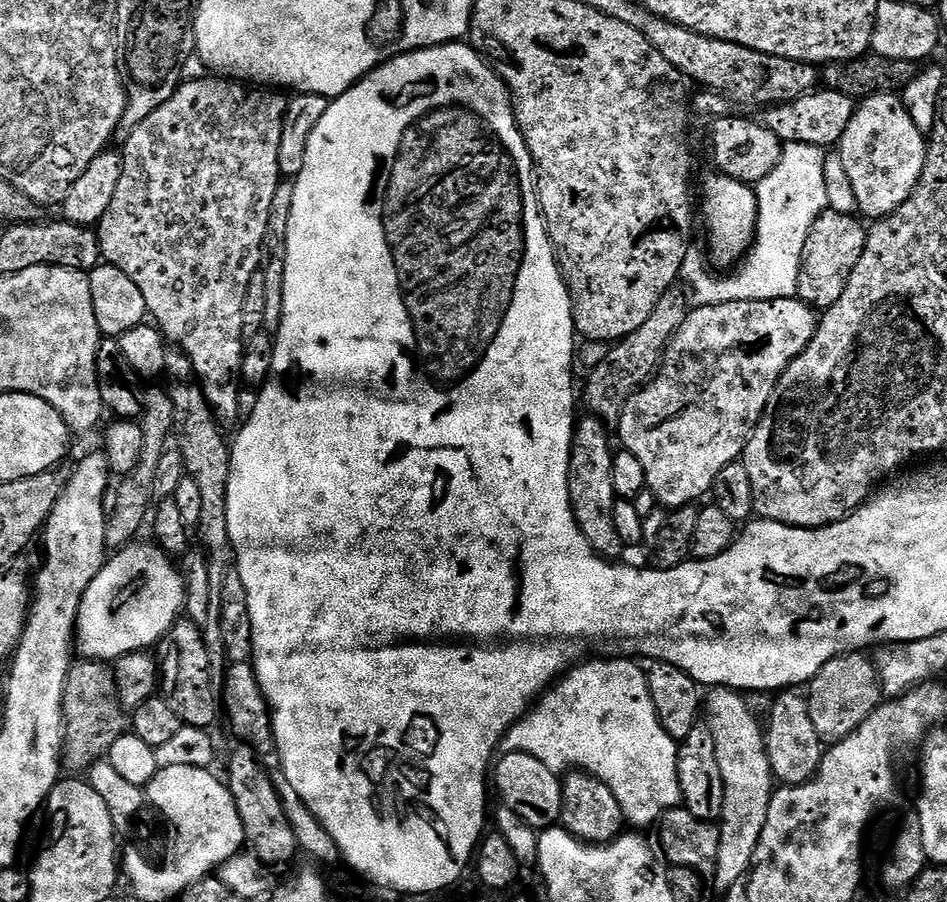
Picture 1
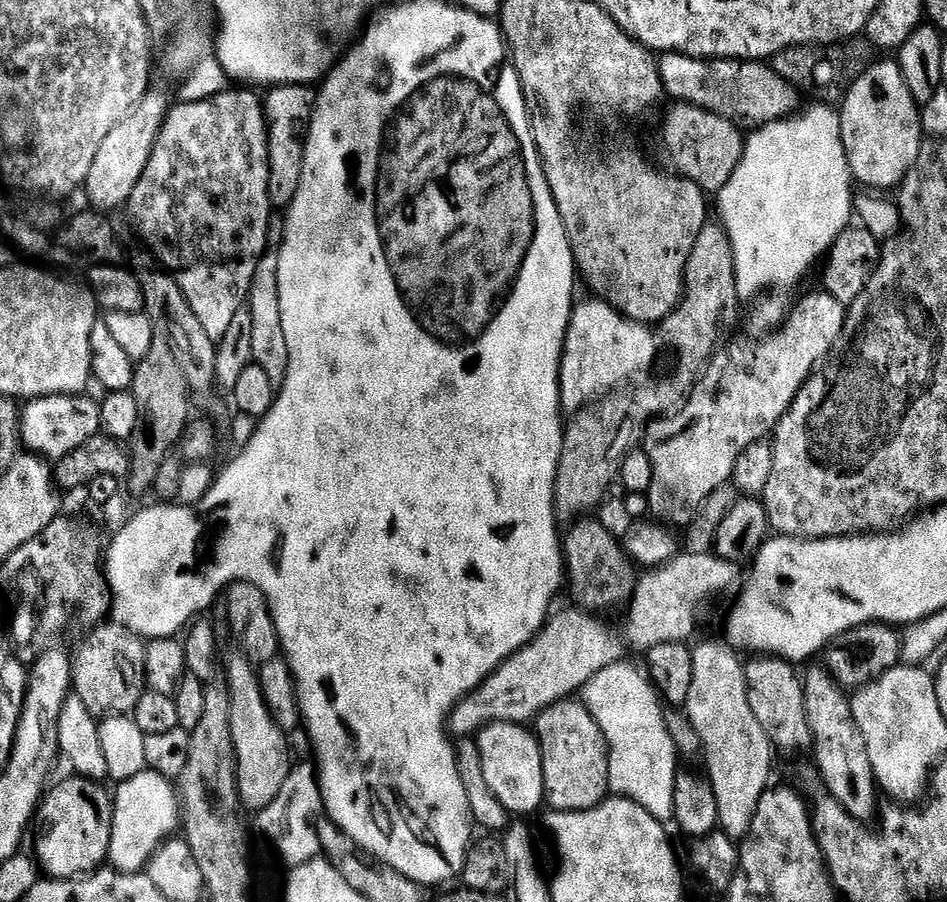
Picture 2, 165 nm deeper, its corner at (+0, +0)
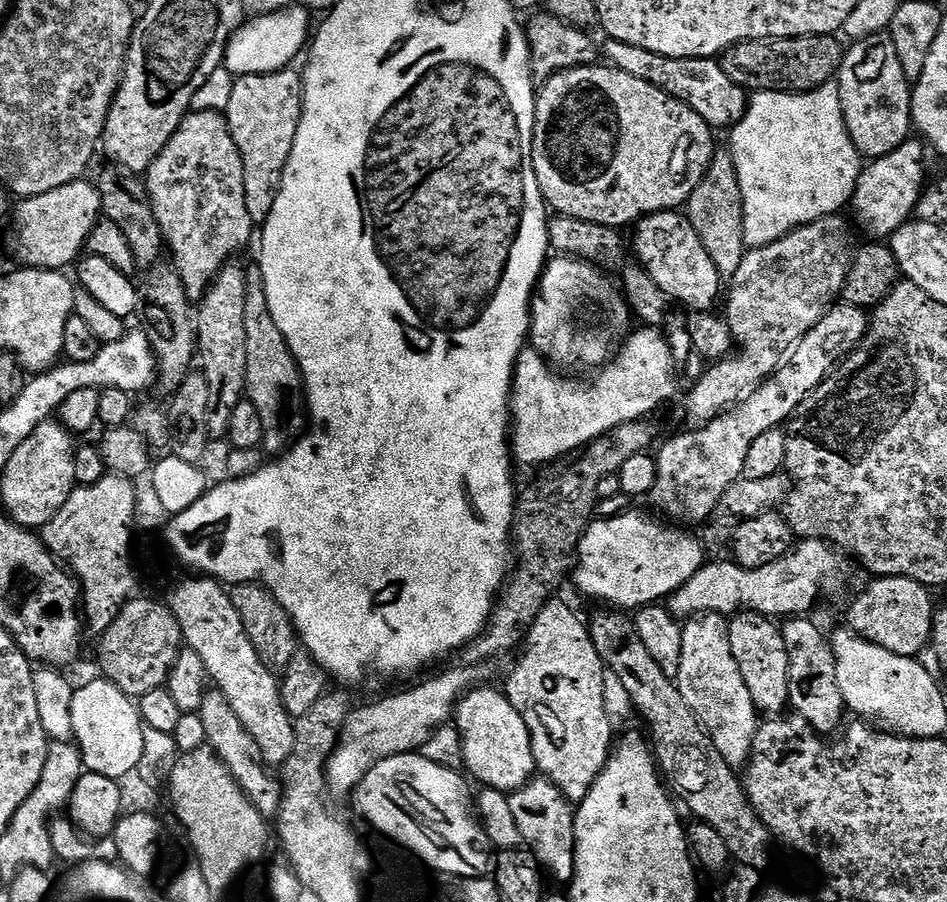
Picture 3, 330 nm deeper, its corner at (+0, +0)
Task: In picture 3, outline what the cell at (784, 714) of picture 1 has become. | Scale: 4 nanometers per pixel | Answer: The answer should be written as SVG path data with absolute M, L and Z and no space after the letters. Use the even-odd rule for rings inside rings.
M743 611L728 624L730 654L738 664L742 682L750 690L757 709L764 714L780 714L789 707L788 702L788 655L780 637L780 628L769 617Z

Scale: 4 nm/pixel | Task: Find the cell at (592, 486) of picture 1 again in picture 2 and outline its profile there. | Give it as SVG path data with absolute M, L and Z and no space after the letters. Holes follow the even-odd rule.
M581 518L562 540L564 566L566 569L566 592L572 595L571 603L582 612L604 614L615 608L623 609L631 601L636 589L638 568L630 559L625 545L608 533L608 528L596 518Z

